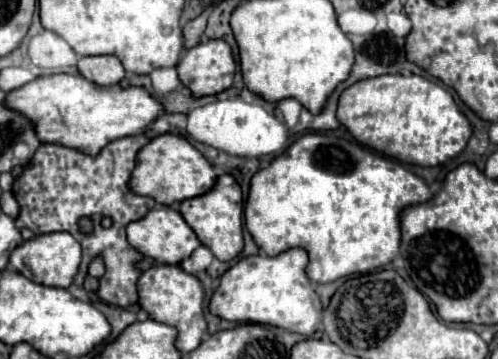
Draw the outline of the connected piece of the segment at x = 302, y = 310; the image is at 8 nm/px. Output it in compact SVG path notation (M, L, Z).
M287 249L277 257L253 255L239 259L221 275L221 283L209 301L209 311L227 321L273 325L307 337L313 335L321 321L321 303L305 275L307 261L305 249Z

